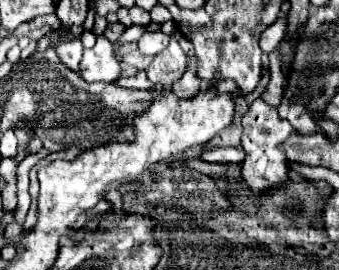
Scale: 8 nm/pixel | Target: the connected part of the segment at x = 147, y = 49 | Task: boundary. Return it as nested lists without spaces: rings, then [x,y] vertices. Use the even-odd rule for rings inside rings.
[[[149,31],[137,41],[137,45],[139,45],[139,51],[143,55],[153,57],[153,55],[157,55],[159,51],[163,51],[169,45],[169,35],[165,35],[163,31]]]

